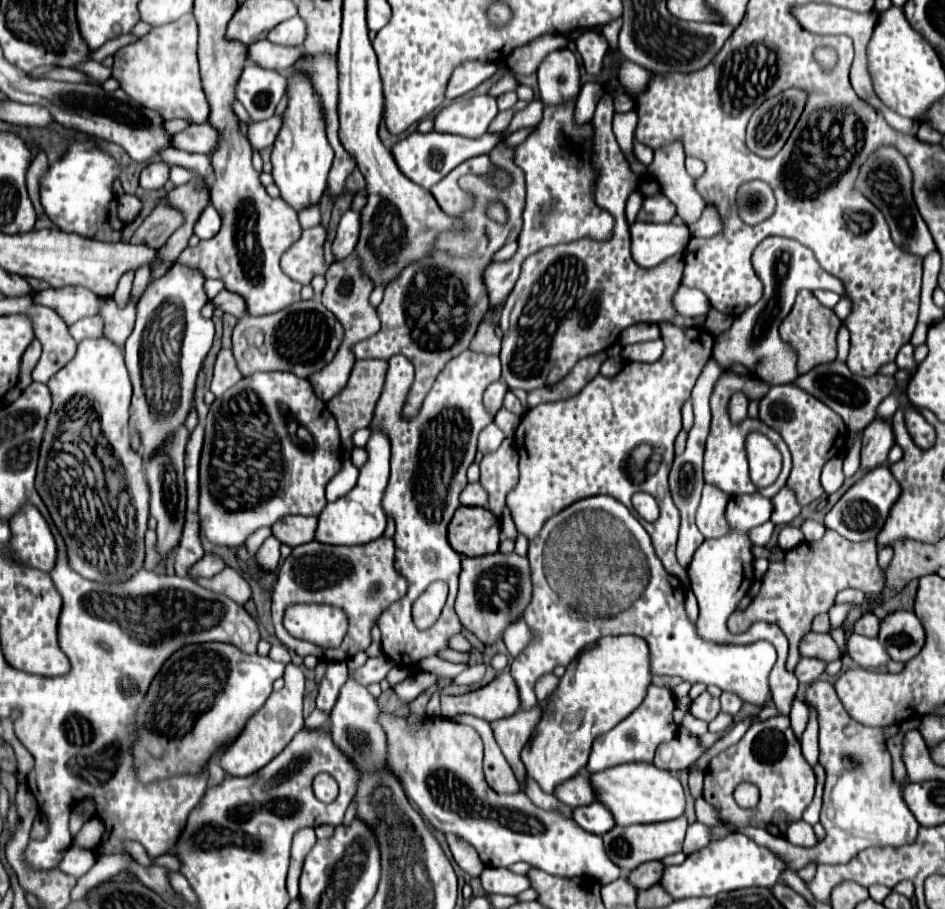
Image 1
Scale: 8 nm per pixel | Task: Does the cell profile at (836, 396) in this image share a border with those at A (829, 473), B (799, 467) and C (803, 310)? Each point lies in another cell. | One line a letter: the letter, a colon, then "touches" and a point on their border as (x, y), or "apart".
A: apart
B: touches (824, 403)
C: touches (817, 365)

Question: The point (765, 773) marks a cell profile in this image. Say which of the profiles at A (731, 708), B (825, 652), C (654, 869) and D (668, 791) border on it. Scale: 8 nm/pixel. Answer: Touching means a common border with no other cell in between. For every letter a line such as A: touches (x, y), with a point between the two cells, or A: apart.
A: apart
B: apart
C: apart
D: apart

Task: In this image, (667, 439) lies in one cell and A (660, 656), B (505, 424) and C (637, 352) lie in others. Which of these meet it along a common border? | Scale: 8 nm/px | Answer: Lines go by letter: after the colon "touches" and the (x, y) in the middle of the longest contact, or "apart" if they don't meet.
A: touches (577, 501)
B: touches (517, 426)
C: touches (656, 360)

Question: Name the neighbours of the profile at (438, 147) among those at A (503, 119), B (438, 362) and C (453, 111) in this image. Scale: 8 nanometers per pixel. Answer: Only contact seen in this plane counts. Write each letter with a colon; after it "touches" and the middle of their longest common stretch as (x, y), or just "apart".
A: touches (494, 132)
B: touches (495, 145)
C: touches (459, 135)

